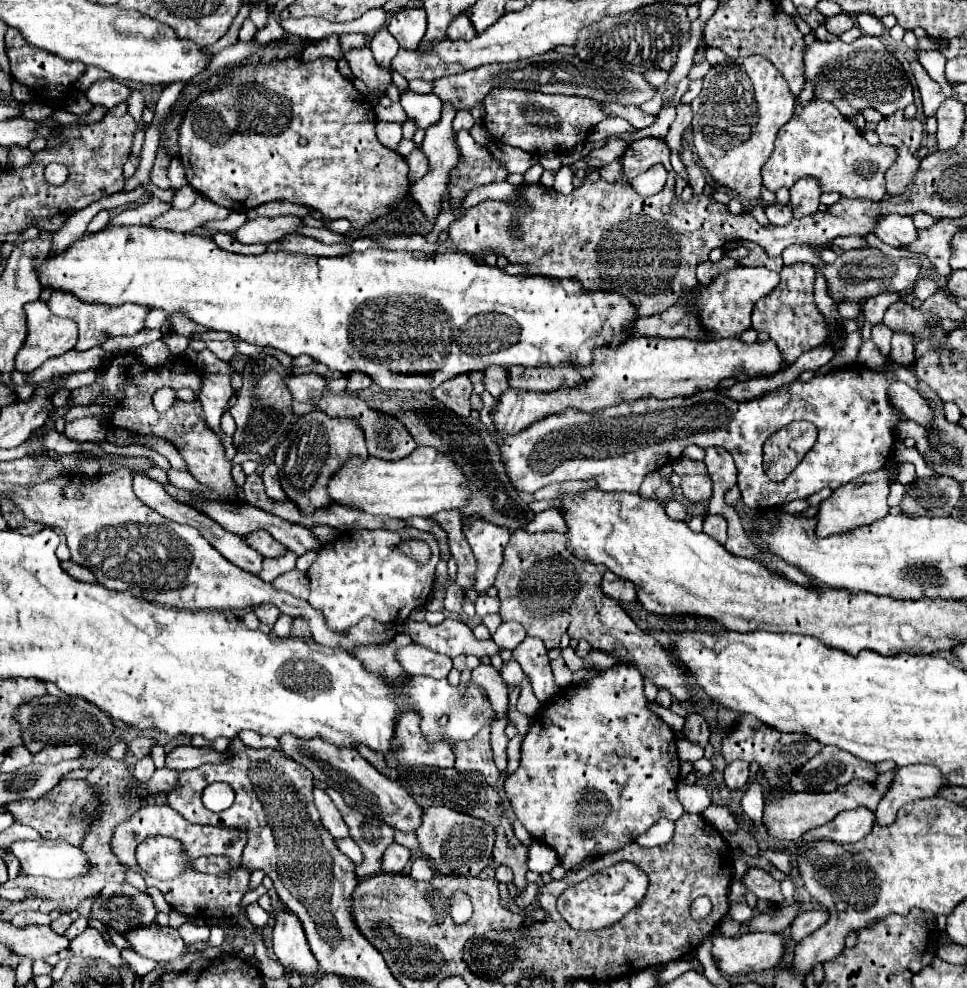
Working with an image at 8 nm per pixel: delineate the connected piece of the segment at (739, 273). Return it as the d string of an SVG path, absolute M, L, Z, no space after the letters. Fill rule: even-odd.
M734 268L728 272L722 272L712 280L708 286L700 286L698 290L698 314L704 322L704 328L710 330L716 338L730 338L738 336L746 328L750 328L750 312L754 302L758 302L762 296L770 294L780 282L780 274L772 272L768 268Z

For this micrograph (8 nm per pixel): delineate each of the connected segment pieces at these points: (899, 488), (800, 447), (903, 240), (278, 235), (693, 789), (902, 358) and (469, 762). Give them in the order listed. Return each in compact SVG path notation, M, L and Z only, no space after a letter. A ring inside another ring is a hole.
M901 483L893 484L888 497L888 505L890 507L899 505L906 495L907 491Z
M772 436L764 444L764 470L770 480L780 482L784 480L796 464L804 458L804 454L812 448L806 444L808 438L786 438L786 436Z
M884 216L876 224L874 234L894 248L908 246L918 238L918 230L912 222L912 216Z
M296 216L254 218L254 220L246 220L244 226L232 232L232 236L242 244L260 244L260 242L270 244L296 232L298 226L300 226L300 218Z
M678 784L678 798L684 806L686 812L694 812L694 814L702 814L706 804L708 804L708 796L706 796L706 790L698 784L692 784L692 786L686 786L686 784Z
M894 334L892 336L892 360L900 366L910 366L914 368L914 346L916 342L912 338L908 338L908 334Z
M484 726L484 730L480 730L480 734L474 738L474 742L456 746L454 750L456 754L456 770L476 770L480 772L486 782L492 786L500 772L492 760L492 748L490 748L490 728Z

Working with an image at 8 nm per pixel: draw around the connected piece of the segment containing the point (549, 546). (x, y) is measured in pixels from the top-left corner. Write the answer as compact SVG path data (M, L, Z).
M518 530L518 532L514 532L510 536L510 542L508 542L508 546L504 550L502 566L500 566L500 570L496 574L496 580L494 580L494 586L498 588L498 598L502 602L502 608L500 608L502 620L516 620L516 622L520 622L524 626L526 634L542 638L542 642L546 644L548 650L558 648L562 634L568 634L572 640L584 638L584 640L590 642L592 648L598 648L598 650L608 652L608 654L614 654L618 658L624 658L630 664L634 664L660 690L668 690L674 700L690 702L694 698L694 686L690 684L690 680L684 674L682 666L666 654L664 646L656 638L652 638L650 634L646 634L644 630L640 630L634 624L634 620L622 610L620 602L616 602L616 600L612 600L612 598L602 594L600 580L602 580L602 576L606 572L604 566L596 566L596 564L578 560L568 550L566 544L568 544L568 538L558 534L558 532L536 532L536 534L530 534L530 532Z

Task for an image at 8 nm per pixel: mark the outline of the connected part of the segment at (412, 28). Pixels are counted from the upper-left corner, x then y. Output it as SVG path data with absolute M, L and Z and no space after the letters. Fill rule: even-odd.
M404 8L392 14L386 28L402 48L412 50L422 42L426 34L426 12L424 8Z

